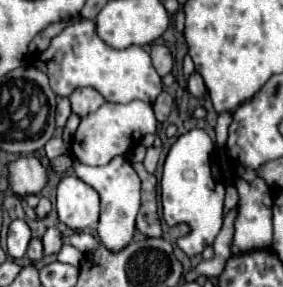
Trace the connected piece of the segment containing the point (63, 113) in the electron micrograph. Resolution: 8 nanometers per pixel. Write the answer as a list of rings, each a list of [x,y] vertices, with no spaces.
[[[60,98],[58,100],[58,110],[56,110],[56,126],[58,128],[64,128],[66,126],[66,120],[70,116],[70,104],[68,104],[68,98]]]

